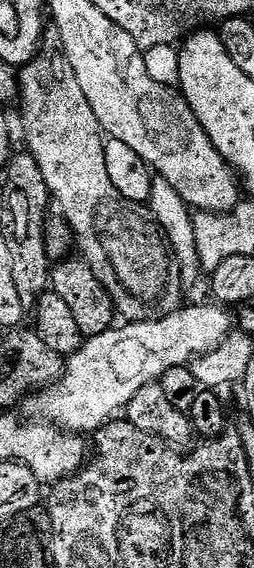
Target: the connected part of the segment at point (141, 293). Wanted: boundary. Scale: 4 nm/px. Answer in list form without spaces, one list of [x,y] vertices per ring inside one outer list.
[[[54,23],[44,28],[43,39],[39,43],[35,58],[22,66],[18,75],[18,104],[25,121],[26,152],[31,153],[33,159],[37,159],[37,167],[41,167],[41,176],[45,178],[45,187],[51,193],[52,202],[56,206],[59,204],[58,212],[66,217],[71,232],[75,234],[78,252],[83,252],[80,253],[82,260],[100,275],[106,274],[106,269],[115,272],[119,282],[113,285],[114,292],[124,293],[135,304],[120,304],[117,309],[120,318],[133,322],[168,317],[184,304],[185,274],[176,265],[171,246],[167,244],[167,236],[150,208],[144,202],[125,199],[125,195],[121,195],[121,191],[113,187],[109,171],[105,167],[103,128],[101,123],[97,123],[97,115],[93,115],[93,107],[89,107],[89,99],[85,99],[85,91],[81,91],[81,83],[77,83],[77,75],[73,75],[69,55],[65,55],[65,47],[61,43],[61,31],[57,31]]]

